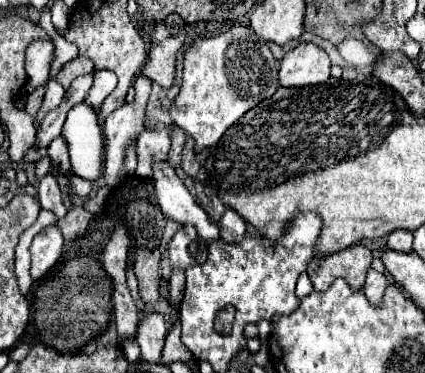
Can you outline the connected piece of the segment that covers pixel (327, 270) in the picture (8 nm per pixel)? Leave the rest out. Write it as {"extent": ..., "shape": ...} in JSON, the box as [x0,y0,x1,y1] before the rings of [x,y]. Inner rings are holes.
{"extent":[307,245,373,291],"shape":[[[353,245],[325,259],[313,259],[307,267],[307,275],[315,291],[325,291],[337,277],[343,277],[351,289],[361,289],[371,261],[373,255],[365,245]]]}

